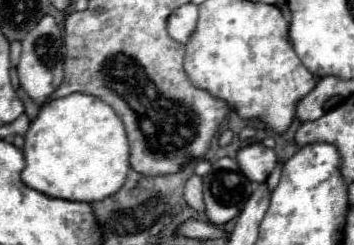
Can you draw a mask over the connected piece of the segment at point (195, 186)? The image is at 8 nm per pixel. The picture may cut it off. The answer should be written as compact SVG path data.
M190 176L186 186L184 186L184 200L188 202L190 208L194 210L204 210L204 204L202 204L202 178L200 176Z

